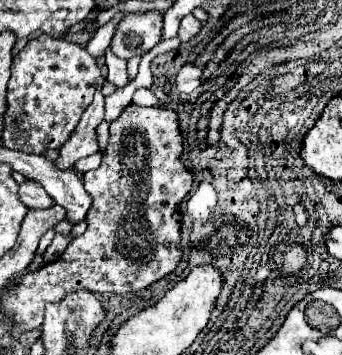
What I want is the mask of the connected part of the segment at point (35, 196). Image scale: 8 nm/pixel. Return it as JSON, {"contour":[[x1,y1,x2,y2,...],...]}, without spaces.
{"contour":[[25,180,19,186,19,200,27,208,49,208,53,204,51,196,43,190,41,184,35,184,35,180]]}

